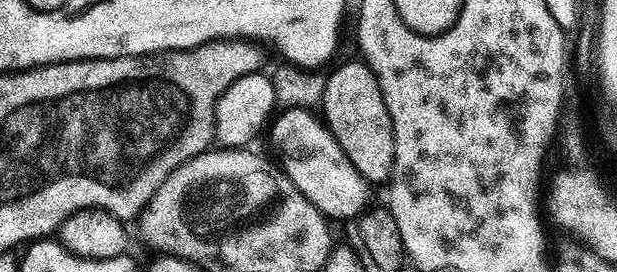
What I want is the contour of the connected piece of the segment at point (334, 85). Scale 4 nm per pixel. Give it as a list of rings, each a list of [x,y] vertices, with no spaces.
[[[355,58],[347,64],[342,64],[334,73],[325,77],[322,97],[320,101],[321,119],[336,138],[340,150],[356,166],[356,170],[369,180],[371,185],[389,181],[390,171],[394,165],[394,135],[392,134],[392,118],[388,118],[388,106],[384,106],[384,94],[380,94],[380,82],[376,82],[376,74],[361,59]]]

